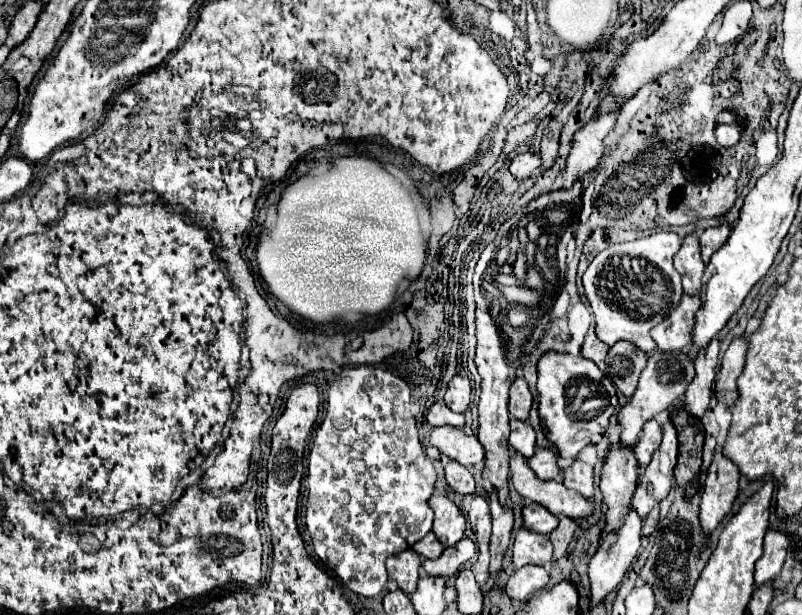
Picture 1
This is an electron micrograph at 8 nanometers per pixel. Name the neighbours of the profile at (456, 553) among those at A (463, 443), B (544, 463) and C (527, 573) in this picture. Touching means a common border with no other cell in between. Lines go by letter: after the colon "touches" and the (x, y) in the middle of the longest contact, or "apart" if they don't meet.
A: apart
B: apart
C: apart

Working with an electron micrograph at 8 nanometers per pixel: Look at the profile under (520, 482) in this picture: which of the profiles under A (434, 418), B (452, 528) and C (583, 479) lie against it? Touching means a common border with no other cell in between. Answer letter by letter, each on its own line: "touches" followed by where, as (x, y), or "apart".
A: apart
B: apart
C: touches (574, 490)

